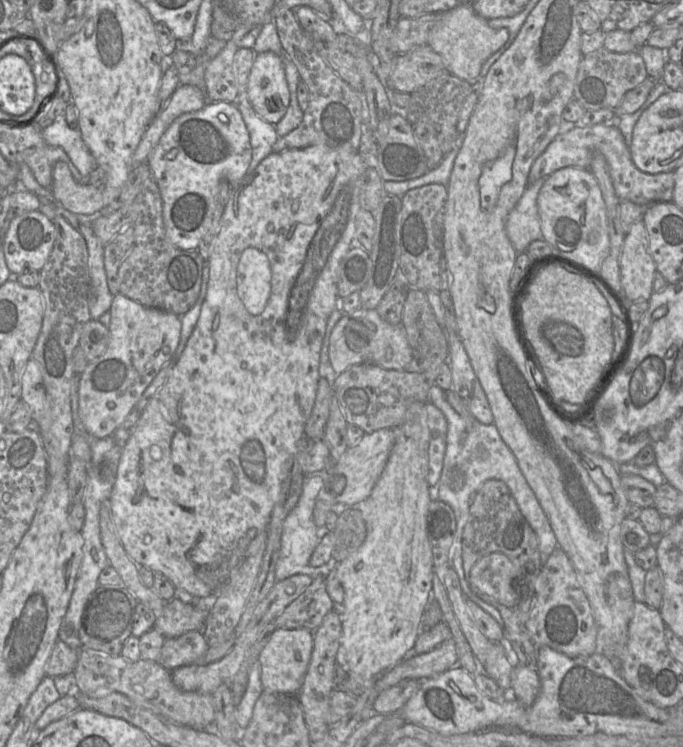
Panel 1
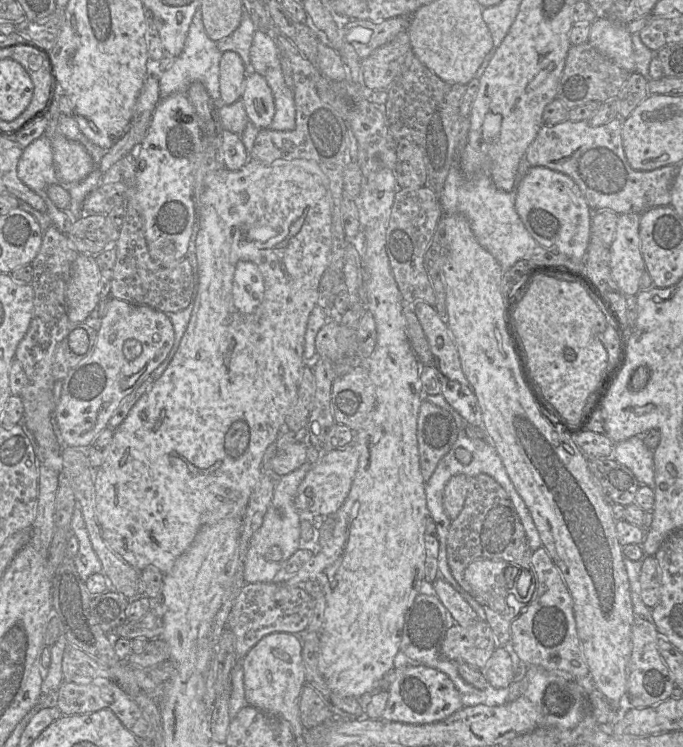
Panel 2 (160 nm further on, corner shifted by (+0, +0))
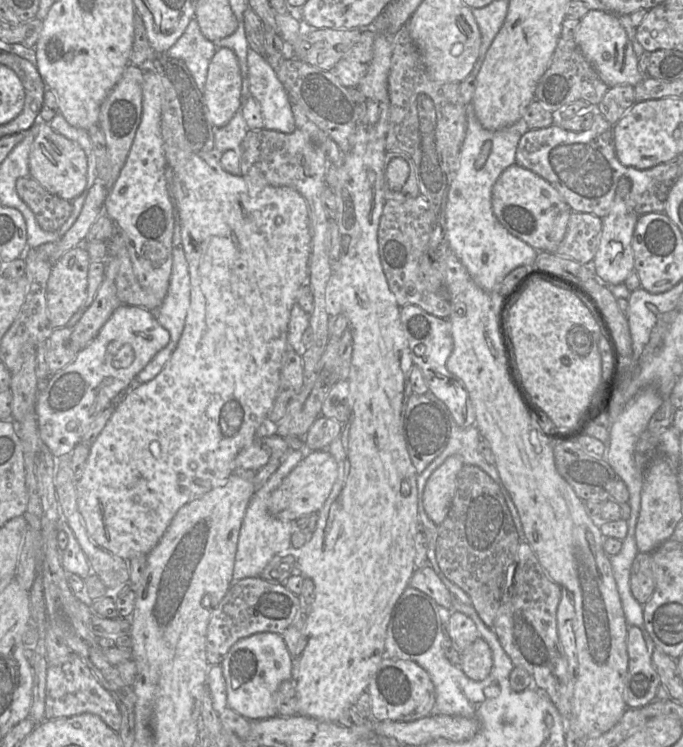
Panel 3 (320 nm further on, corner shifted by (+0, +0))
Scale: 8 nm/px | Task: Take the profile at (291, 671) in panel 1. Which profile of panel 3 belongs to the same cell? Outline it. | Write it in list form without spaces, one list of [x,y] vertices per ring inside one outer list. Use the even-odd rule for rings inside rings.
[[[261,632],[238,640],[220,663],[228,708],[250,721],[277,716],[274,694],[282,682],[291,680],[292,660],[282,635],[278,633]]]

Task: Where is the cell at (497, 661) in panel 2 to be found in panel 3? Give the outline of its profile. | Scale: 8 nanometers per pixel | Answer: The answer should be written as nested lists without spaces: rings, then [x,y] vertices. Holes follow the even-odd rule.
[[[477,638],[462,651],[460,669],[470,679],[474,681],[486,679],[490,675],[492,667],[492,652],[484,639]]]

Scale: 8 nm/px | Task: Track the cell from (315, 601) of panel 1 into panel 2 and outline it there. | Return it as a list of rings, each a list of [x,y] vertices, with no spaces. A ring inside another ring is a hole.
[[[276,582],[246,583],[235,599],[227,619],[227,627],[231,629],[236,638],[237,661],[241,660],[255,644],[270,633],[299,634],[303,632],[313,616],[315,602],[316,599],[303,587],[291,587]]]

